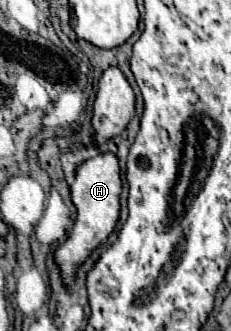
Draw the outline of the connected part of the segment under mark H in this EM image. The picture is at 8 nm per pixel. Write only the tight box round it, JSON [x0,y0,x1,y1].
[56,151,122,285]

